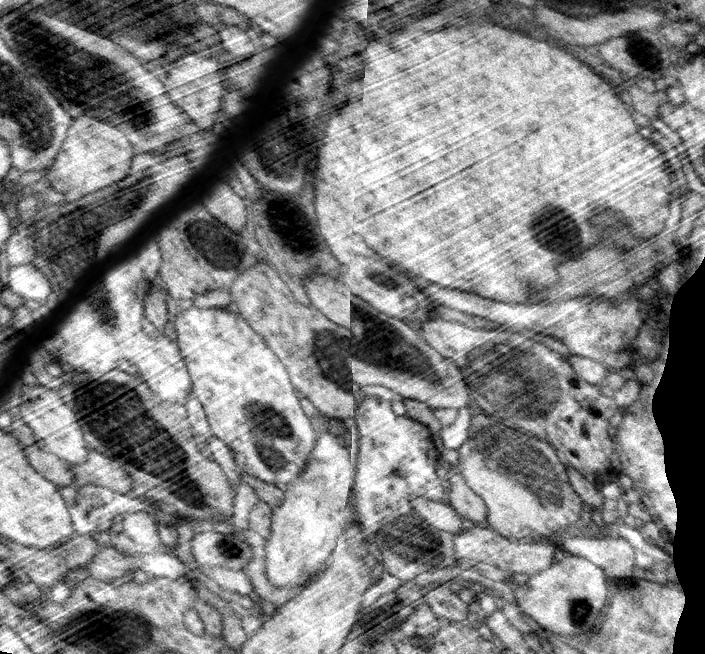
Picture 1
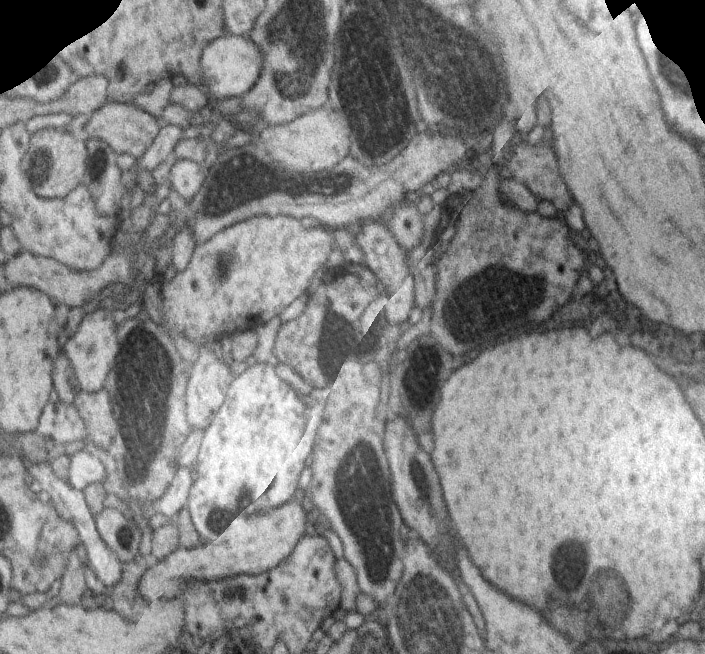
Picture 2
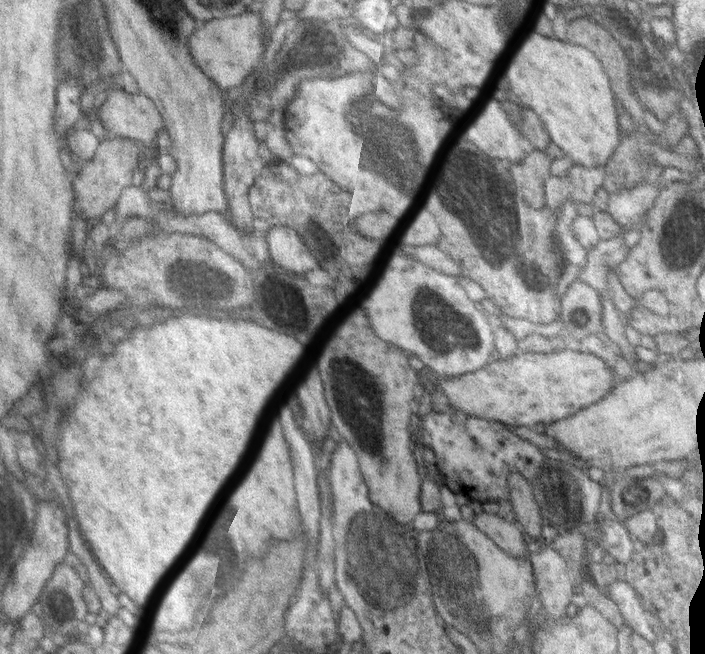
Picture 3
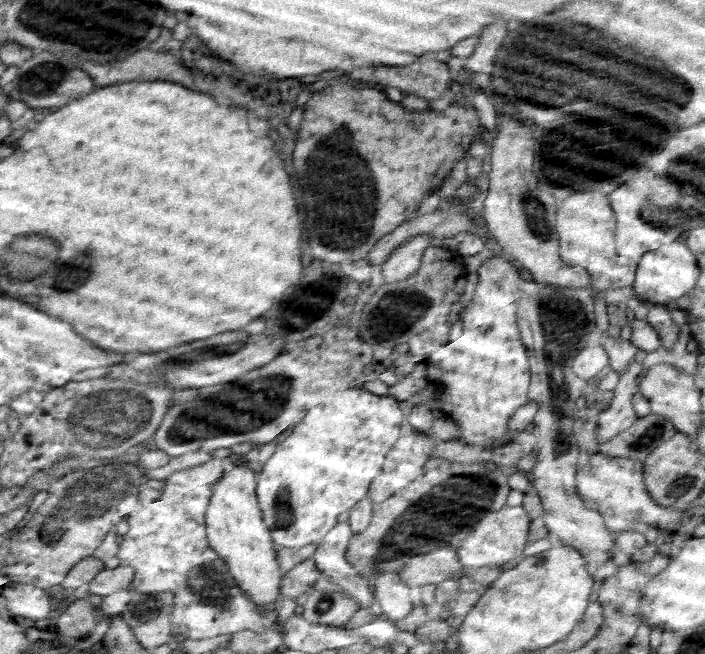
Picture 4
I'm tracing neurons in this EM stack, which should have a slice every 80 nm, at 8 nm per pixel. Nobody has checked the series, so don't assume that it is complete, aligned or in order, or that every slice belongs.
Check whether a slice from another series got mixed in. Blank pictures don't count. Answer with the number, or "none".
none

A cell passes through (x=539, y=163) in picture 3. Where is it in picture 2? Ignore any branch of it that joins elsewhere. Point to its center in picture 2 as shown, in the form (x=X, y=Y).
(x=95, y=410)

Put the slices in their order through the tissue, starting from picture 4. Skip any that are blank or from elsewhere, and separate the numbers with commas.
4, 2, 1, 3

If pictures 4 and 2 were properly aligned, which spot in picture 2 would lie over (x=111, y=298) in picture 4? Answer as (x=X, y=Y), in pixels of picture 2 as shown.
(x=528, y=556)

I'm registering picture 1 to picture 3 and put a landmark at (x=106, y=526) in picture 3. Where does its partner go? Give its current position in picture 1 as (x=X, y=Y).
(x=562, y=78)

